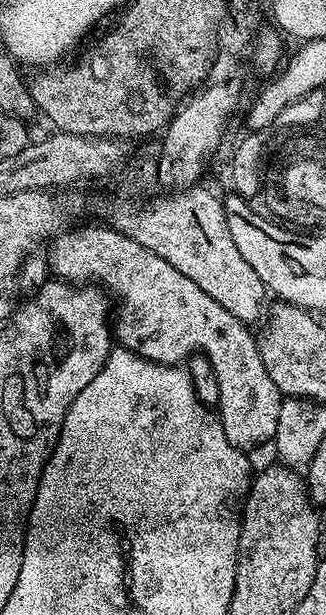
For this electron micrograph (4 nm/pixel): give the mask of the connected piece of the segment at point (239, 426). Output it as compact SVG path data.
M105 223L82 225L79 229L67 228L57 234L48 246L48 269L55 278L71 283L93 283L101 287L116 302L116 316L112 321L112 337L123 349L130 349L149 361L161 365L178 365L194 354L201 354L212 363L216 371L216 383L220 383L220 403L216 406L218 420L228 435L228 443L243 451L251 451L257 445L273 442L276 435L276 419L280 419L280 407L284 395L272 383L268 370L264 368L264 359L260 359L255 334L250 334L251 326L236 319L232 311L220 307L212 295L200 291L188 275L183 275L172 267L172 263L160 259L156 251L140 247L136 239L128 239L120 231Z

